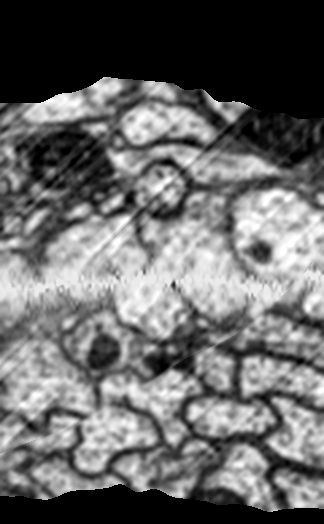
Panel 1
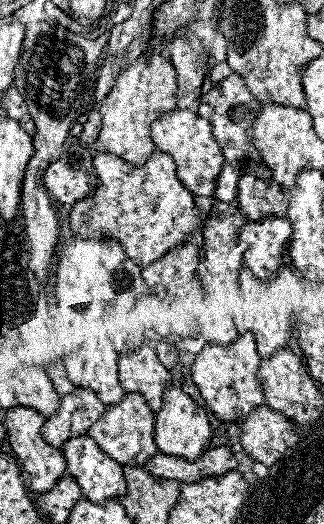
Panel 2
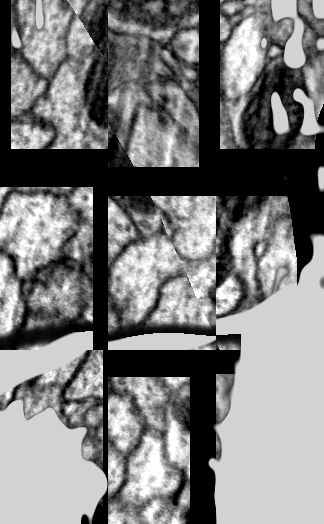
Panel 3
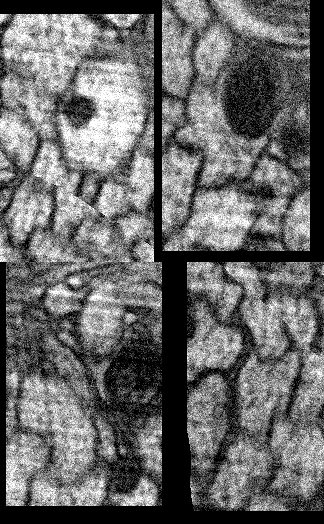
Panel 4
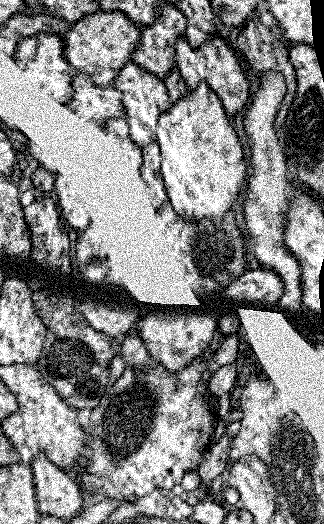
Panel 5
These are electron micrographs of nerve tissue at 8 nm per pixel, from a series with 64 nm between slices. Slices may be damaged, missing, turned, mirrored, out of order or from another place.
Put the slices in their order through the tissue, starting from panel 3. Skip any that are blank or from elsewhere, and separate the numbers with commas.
3, 4, 2, 1, 5

